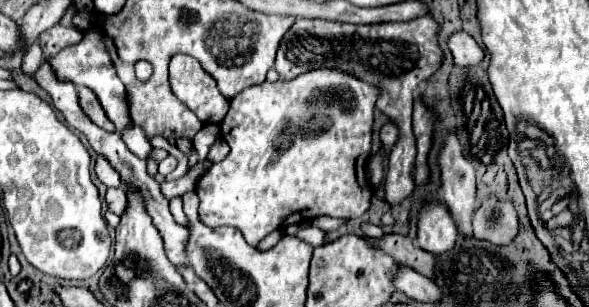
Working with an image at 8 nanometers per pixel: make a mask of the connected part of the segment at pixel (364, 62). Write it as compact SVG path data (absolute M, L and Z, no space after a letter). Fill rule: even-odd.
M418 16L406 22L380 22L380 24L342 24L328 20L296 20L278 48L276 72L282 80L292 80L300 74L334 68L348 72L358 80L372 84L380 90L376 108L382 110L398 126L398 142L390 152L388 178L386 178L386 200L398 204L414 188L414 160L416 160L416 138L412 132L412 104L414 92L422 80L432 76L430 54L442 56L438 46L438 24L430 16Z

